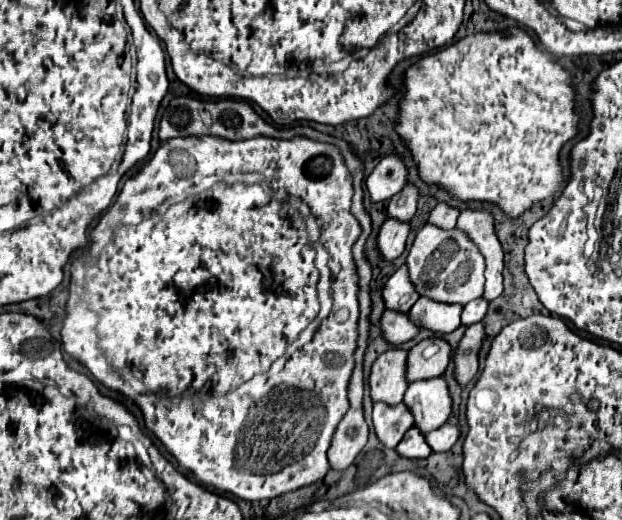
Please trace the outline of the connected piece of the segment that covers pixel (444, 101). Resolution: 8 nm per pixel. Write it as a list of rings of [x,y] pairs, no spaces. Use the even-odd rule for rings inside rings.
[[[512,30],[508,34],[474,34],[474,36],[468,36],[460,42],[454,42],[448,48],[442,48],[434,54],[424,56],[416,66],[408,68],[404,84],[406,84],[406,92],[404,92],[404,98],[400,102],[400,120],[398,120],[396,132],[408,142],[412,156],[418,162],[420,176],[426,182],[444,186],[454,198],[464,200],[464,202],[466,200],[496,202],[508,216],[520,216],[532,204],[550,198],[558,190],[558,184],[562,180],[558,152],[564,146],[564,142],[568,142],[572,136],[576,136],[580,116],[576,116],[574,110],[572,110],[574,108],[574,90],[572,90],[572,84],[570,84],[570,74],[564,68],[560,68],[558,64],[550,62],[546,52],[536,50],[532,38],[526,32]]]

